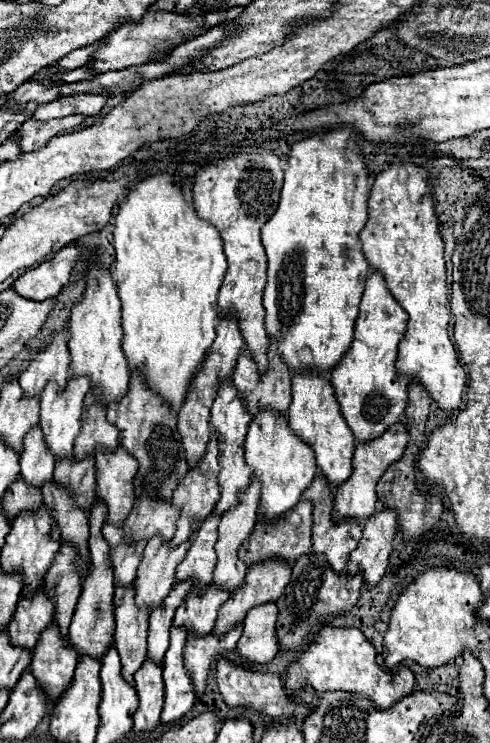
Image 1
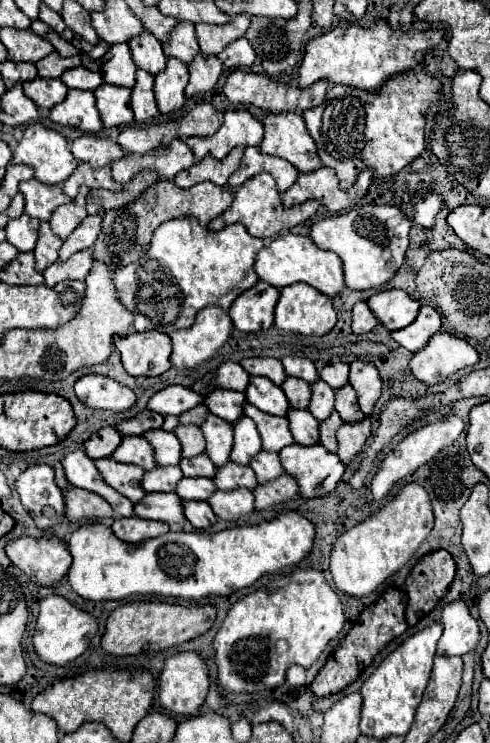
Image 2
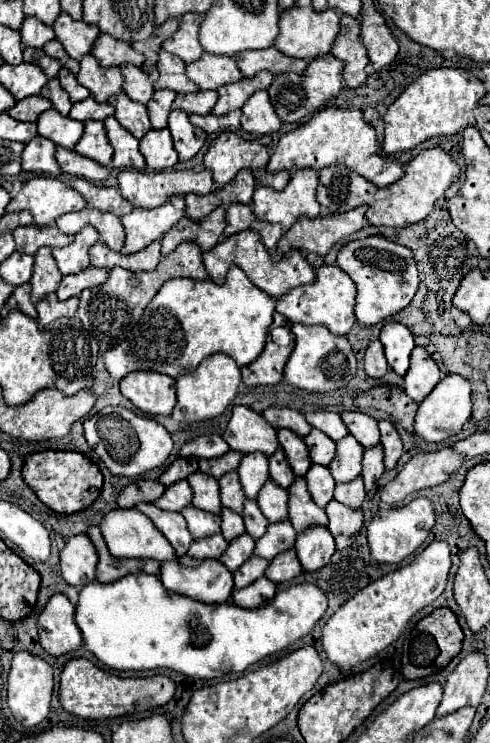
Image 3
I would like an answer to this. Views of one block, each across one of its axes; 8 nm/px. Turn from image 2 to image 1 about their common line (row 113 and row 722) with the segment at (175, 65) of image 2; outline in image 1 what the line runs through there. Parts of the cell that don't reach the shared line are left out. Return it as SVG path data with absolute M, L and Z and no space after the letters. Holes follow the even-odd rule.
M172 628L170 630L170 648L164 658L164 708L160 722L170 724L182 720L182 716L194 704L194 688L190 684L190 676L184 668L184 646L186 646L186 630Z

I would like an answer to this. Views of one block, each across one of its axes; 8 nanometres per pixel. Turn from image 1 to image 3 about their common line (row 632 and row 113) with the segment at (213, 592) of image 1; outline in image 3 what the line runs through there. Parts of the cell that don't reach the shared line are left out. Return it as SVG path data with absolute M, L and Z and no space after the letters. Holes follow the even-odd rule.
M194 92L194 94L178 94L172 108L186 110L188 114L210 114L218 100L218 92Z

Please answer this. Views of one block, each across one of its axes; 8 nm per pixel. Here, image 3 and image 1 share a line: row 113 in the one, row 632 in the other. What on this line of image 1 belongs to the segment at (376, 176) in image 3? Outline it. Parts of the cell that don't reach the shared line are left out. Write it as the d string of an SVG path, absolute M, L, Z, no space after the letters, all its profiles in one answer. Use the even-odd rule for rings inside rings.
M322 626L312 644L306 652L302 652L294 662L288 666L288 678L286 678L286 690L294 694L296 690L312 686L318 694L324 694L328 690L342 690L352 694L362 694L364 698L370 698L376 708L390 708L398 700L410 696L416 686L416 678L408 668L402 668L400 674L386 674L376 664L376 650L374 646L364 638L364 634L356 628L334 628L334 626Z

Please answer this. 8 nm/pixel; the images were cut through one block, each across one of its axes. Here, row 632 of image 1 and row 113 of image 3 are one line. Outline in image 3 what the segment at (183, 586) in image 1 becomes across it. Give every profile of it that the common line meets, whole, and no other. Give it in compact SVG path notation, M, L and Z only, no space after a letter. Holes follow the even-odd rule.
M168 88L154 92L154 96L150 98L150 104L146 104L152 128L166 128L168 126L170 104L174 98L176 98L176 92L170 92Z

